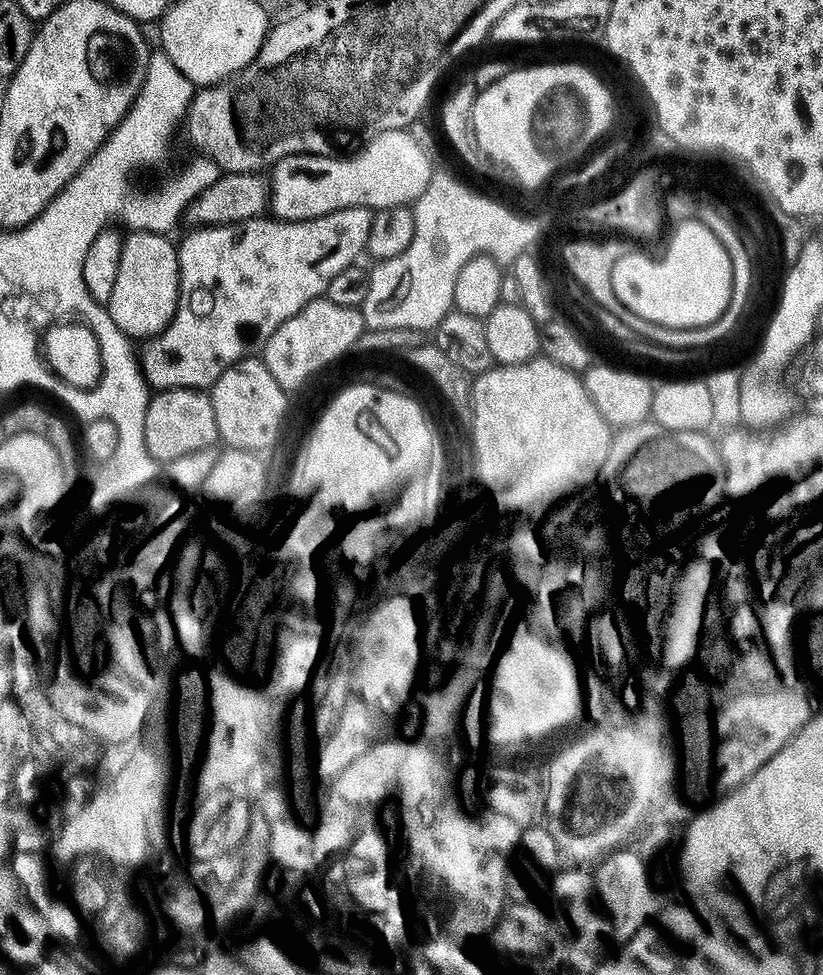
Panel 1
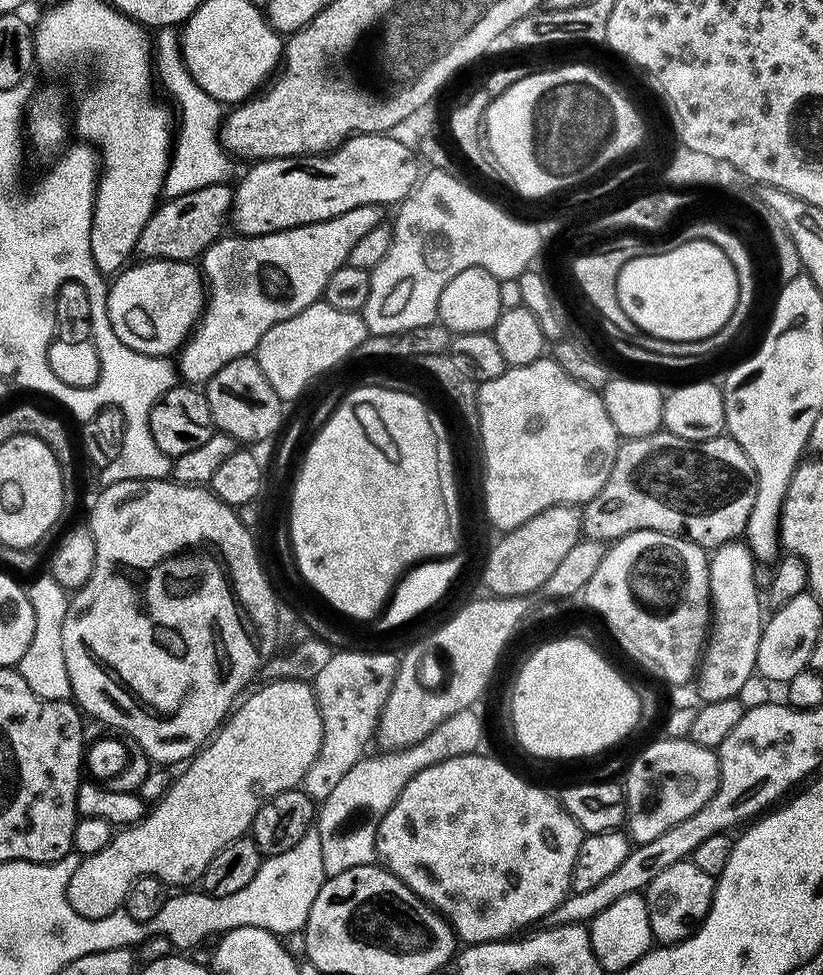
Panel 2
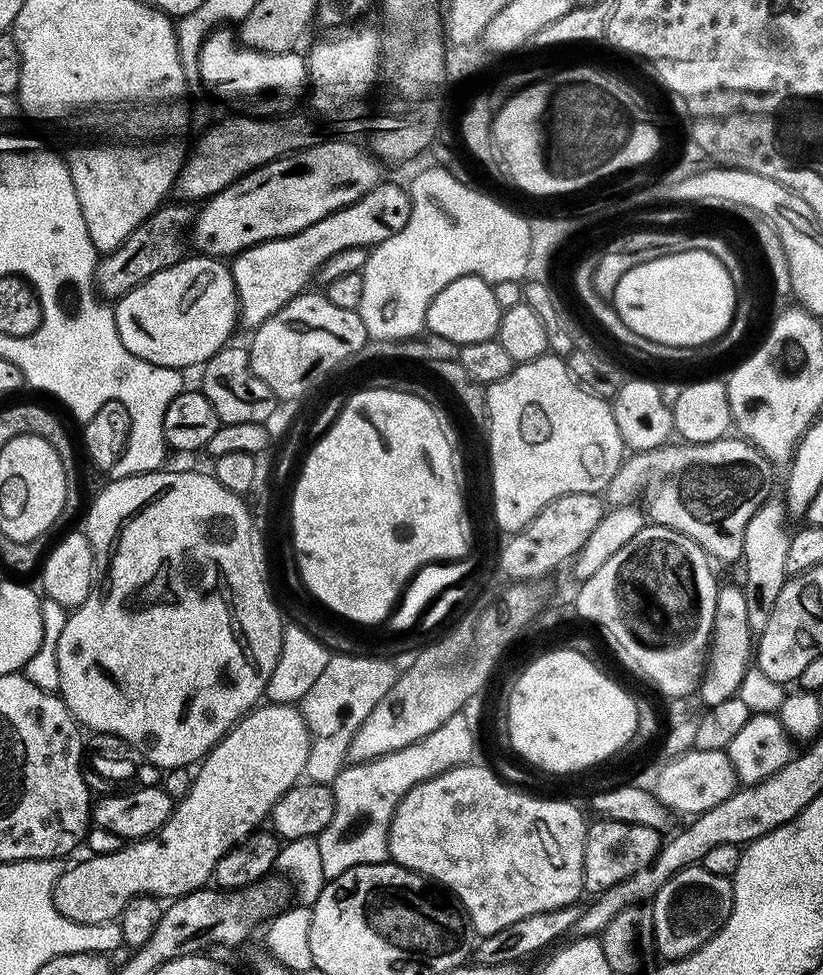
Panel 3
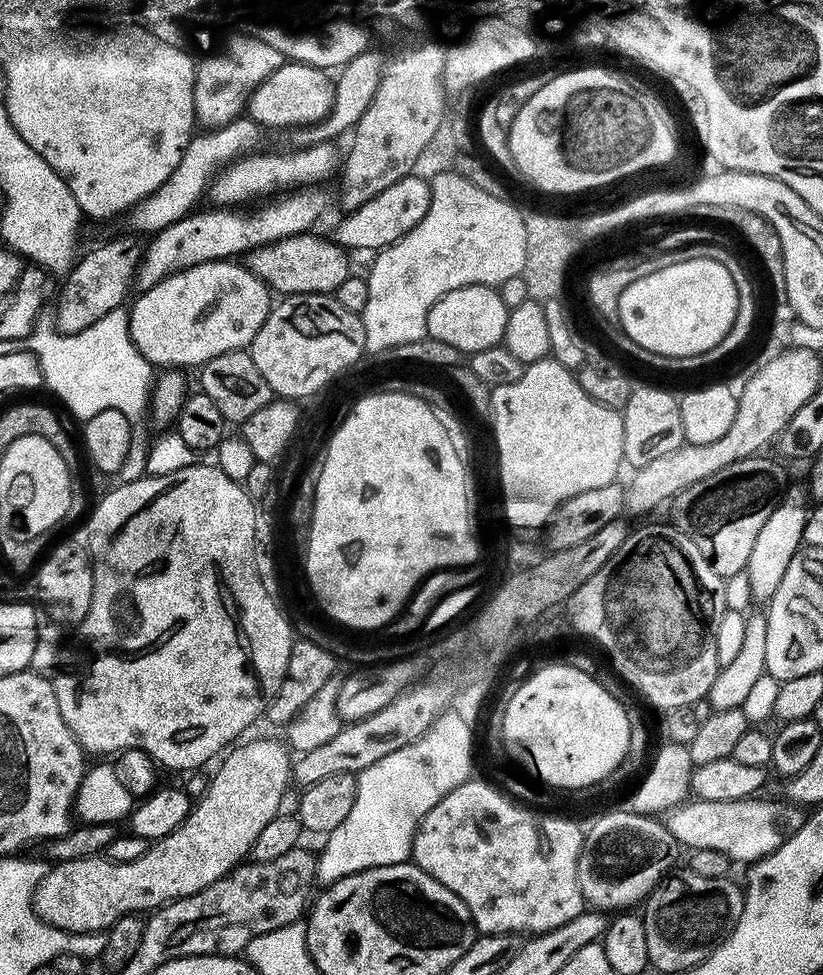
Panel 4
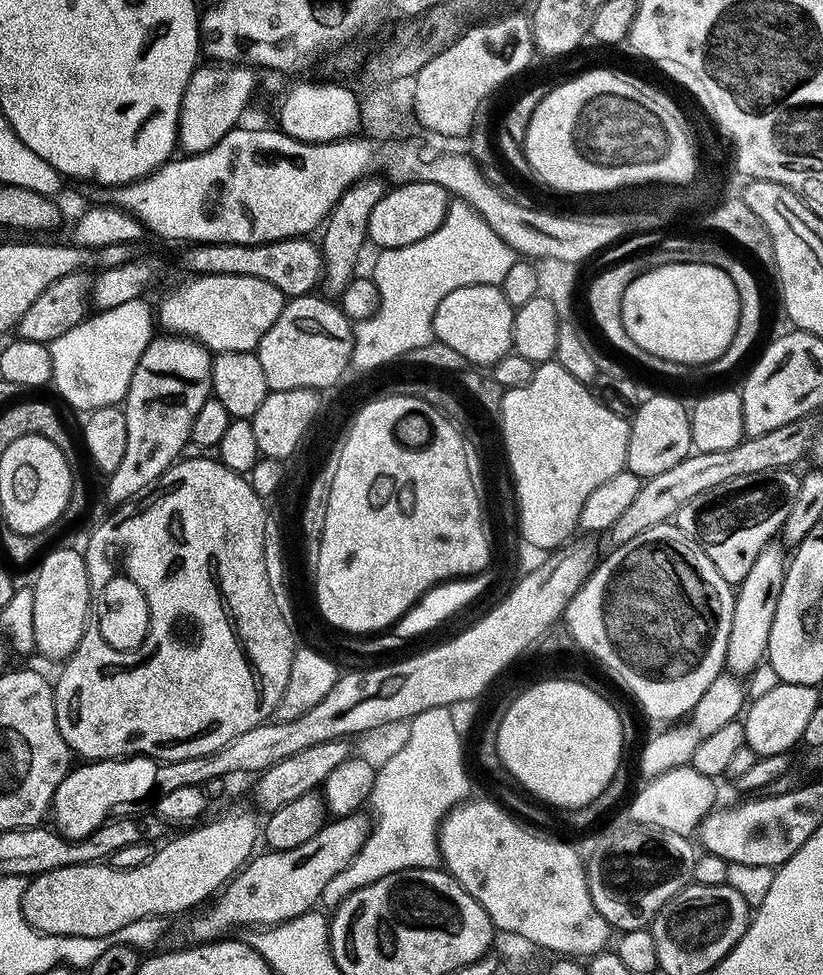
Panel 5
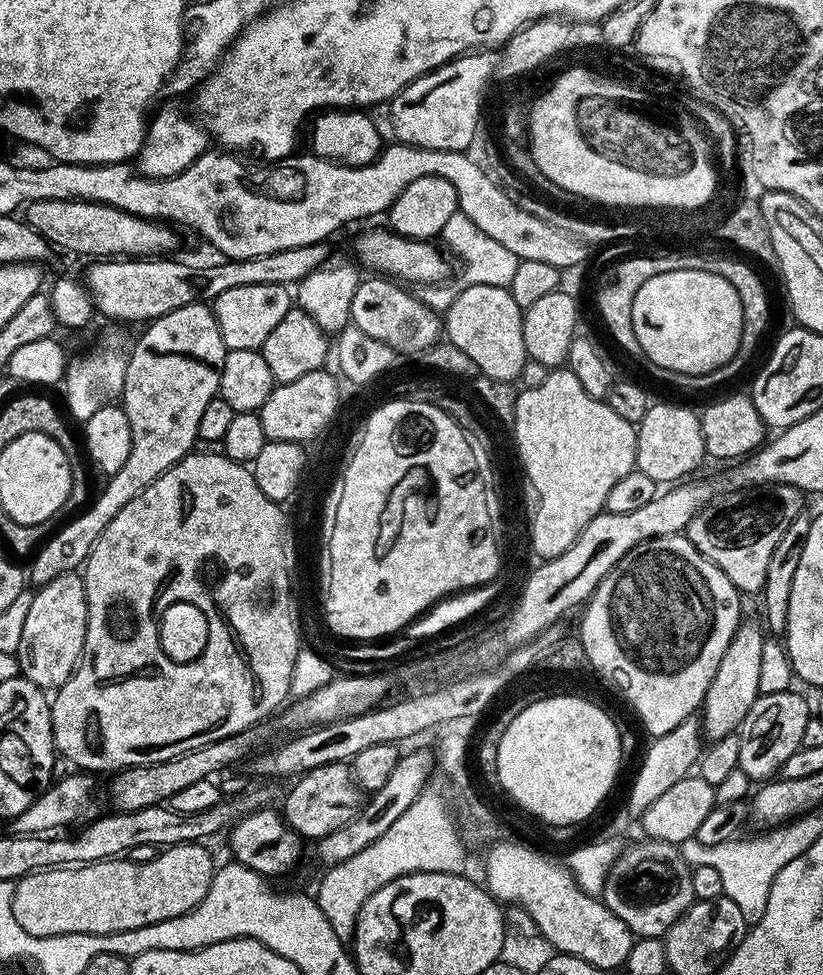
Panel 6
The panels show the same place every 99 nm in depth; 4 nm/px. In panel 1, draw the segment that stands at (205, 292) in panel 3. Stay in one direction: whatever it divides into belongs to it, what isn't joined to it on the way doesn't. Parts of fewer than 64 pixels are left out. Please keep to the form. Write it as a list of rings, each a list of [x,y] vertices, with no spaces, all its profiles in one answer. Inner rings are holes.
[[[155,230],[132,232],[124,236],[118,279],[114,281],[114,294],[110,294],[106,307],[114,322],[129,338],[159,336],[176,313],[176,303],[180,297],[178,248],[168,239],[167,235]]]

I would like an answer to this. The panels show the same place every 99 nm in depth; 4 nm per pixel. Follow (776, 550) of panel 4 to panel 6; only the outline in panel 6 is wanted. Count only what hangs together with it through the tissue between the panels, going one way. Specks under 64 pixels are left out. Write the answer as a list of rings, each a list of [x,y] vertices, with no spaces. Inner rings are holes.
[[[756,622],[741,623],[736,629],[734,638],[730,646],[726,646],[726,654],[722,654],[722,662],[704,695],[702,732],[709,741],[718,741],[733,735],[746,718],[755,700],[761,695],[758,678],[766,636],[762,628],[760,630],[758,625],[752,623]]]

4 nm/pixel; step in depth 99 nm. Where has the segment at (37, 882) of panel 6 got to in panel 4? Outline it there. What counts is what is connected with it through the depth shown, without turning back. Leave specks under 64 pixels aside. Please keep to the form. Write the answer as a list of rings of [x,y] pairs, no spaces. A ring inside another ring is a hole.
[[[252,740],[249,744],[243,744],[233,747],[219,761],[220,769],[211,773],[209,788],[203,797],[193,803],[192,812],[184,819],[182,826],[155,841],[148,847],[146,854],[142,854],[142,858],[134,858],[134,862],[125,864],[116,864],[107,858],[83,858],[57,863],[53,872],[51,869],[36,887],[36,915],[44,923],[61,928],[63,932],[96,934],[110,929],[116,921],[123,920],[124,917],[144,914],[171,904],[174,900],[201,892],[206,886],[227,876],[251,853],[252,846],[258,834],[262,834],[266,822],[270,822],[281,811],[280,799],[292,780],[294,760],[292,756],[288,757],[289,749],[283,743],[280,745],[276,740]]]

